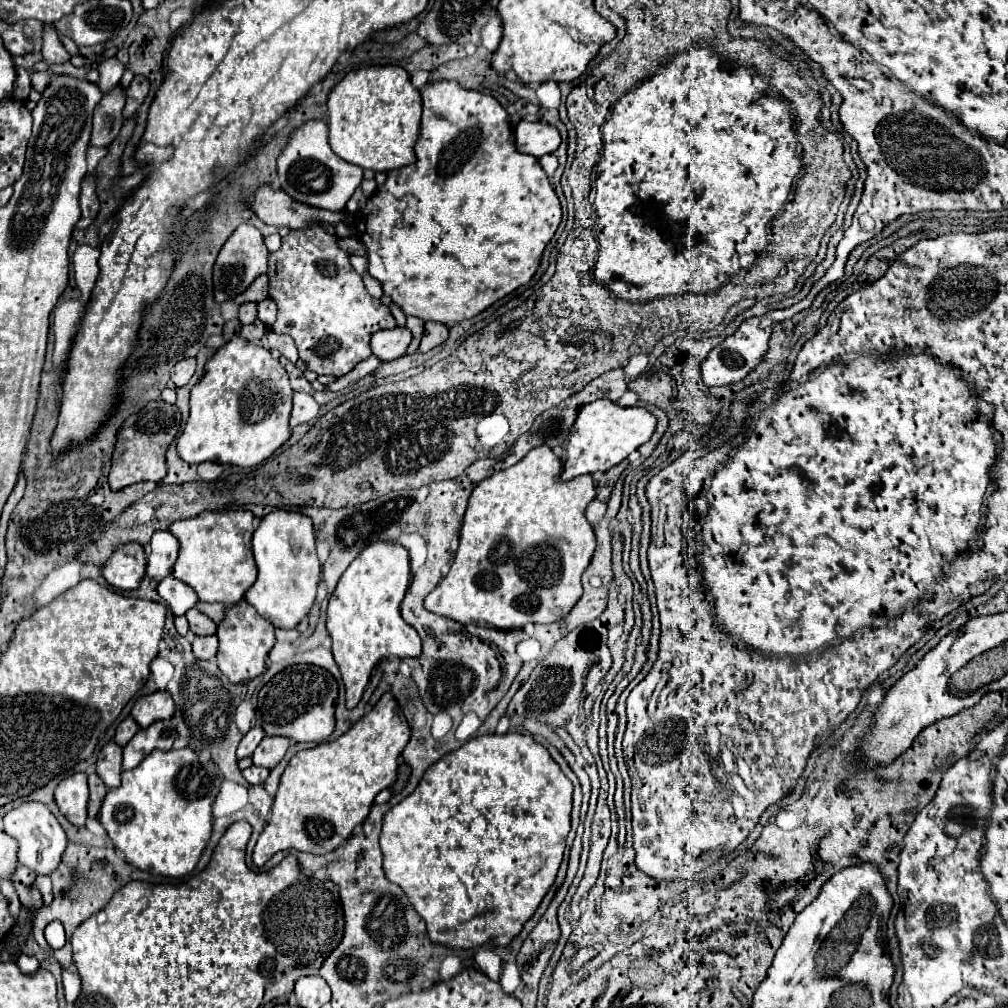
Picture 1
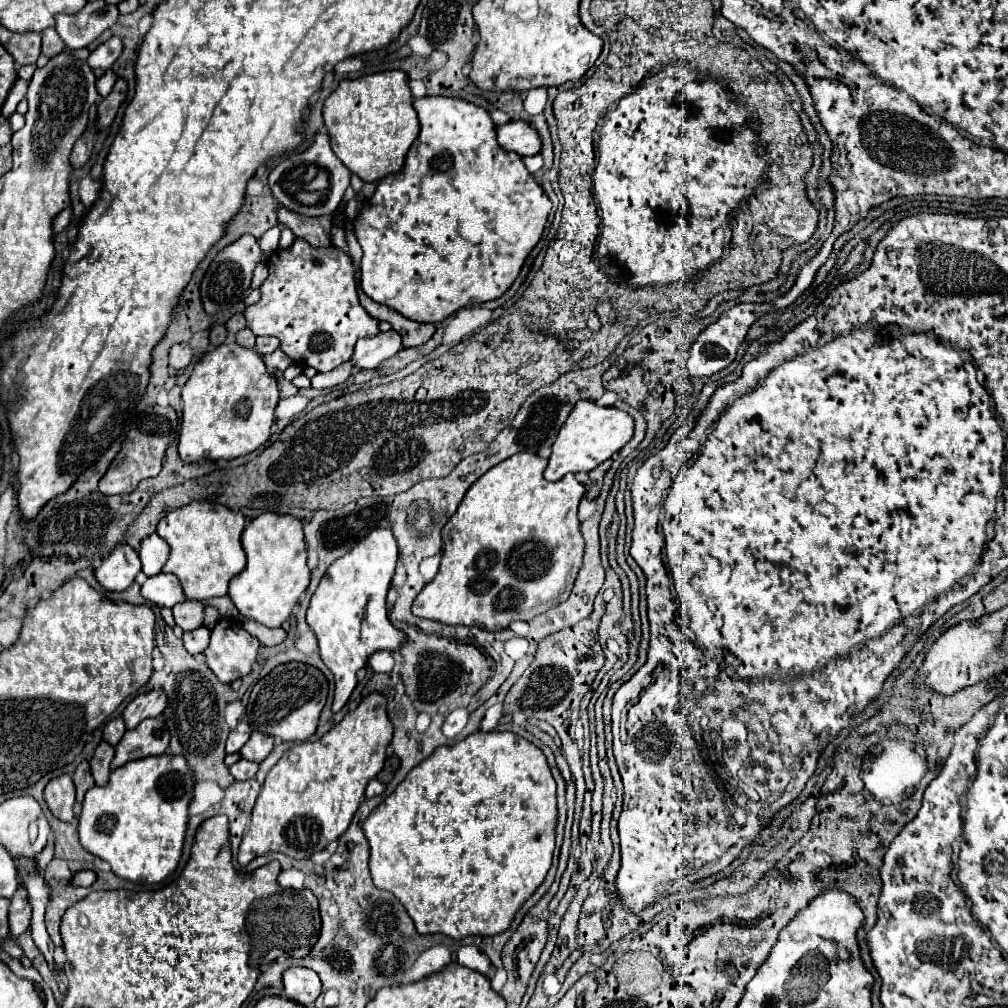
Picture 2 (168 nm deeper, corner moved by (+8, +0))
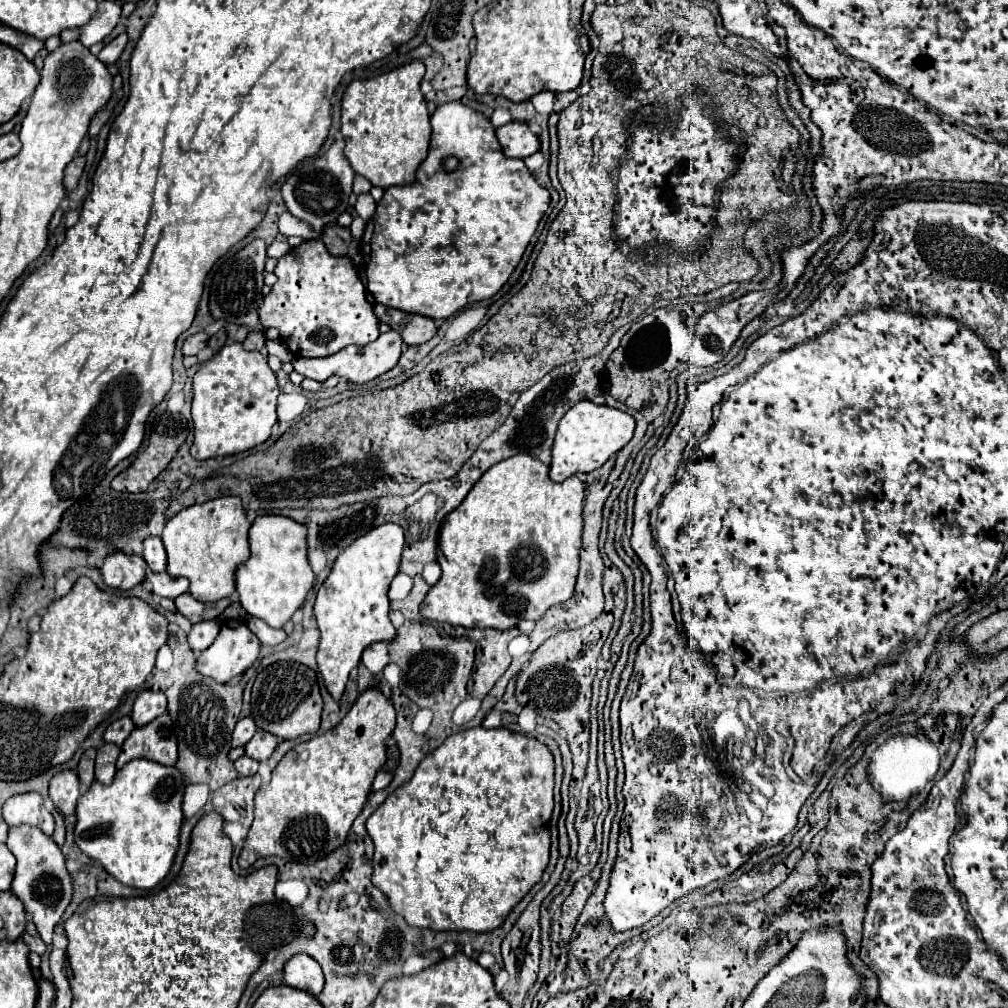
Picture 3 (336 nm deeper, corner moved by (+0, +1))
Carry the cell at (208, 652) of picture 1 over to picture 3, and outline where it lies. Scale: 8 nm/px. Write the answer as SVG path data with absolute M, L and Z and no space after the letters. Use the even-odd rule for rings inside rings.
M207 620L207 622L193 624L193 628L189 632L189 646L191 646L191 650L197 654L197 652L203 652L205 648L209 648L213 644L213 640L217 638L219 628L221 626L219 626L217 620Z

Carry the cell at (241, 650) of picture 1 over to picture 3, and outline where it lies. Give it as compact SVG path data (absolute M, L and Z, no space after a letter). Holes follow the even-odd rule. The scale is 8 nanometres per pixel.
M227 620L215 642L197 658L197 672L219 684L243 674L259 656L259 640L243 620Z

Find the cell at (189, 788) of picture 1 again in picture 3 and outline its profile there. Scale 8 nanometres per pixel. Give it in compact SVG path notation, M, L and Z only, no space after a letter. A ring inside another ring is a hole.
M149 760L127 762L121 770L117 770L109 786L93 782L93 786L79 798L75 812L75 844L83 854L99 862L121 884L145 890L153 888L167 876L179 846L179 828L183 824L183 790L185 778L181 778L181 772L177 768L161 766Z

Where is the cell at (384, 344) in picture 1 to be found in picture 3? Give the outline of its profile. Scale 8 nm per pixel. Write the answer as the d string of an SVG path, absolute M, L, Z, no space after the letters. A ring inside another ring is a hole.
M389 330L387 334L381 334L375 342L367 344L367 346L347 346L343 348L341 352L333 354L333 356L325 356L325 358L293 358L291 364L293 368L303 374L305 378L311 378L311 380L327 380L329 376L341 376L353 384L365 384L365 382L371 382L373 378L389 372L399 356L401 356L401 346L403 346L403 340L397 332Z

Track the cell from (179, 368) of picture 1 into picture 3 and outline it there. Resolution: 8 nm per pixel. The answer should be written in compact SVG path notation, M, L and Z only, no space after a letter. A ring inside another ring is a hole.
M197 332L197 334L187 336L185 342L183 342L183 354L185 356L197 354L199 350L203 350L207 346L207 340L209 340L209 334L207 332Z

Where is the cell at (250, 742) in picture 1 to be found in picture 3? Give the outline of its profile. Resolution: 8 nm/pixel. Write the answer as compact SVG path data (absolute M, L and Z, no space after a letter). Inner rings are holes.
M251 716L241 718L241 720L237 722L237 726L235 726L235 730L233 730L231 746L233 746L233 748L237 748L237 746L245 746L245 744L253 738L255 732L257 732L257 726L255 726L253 718L251 718Z

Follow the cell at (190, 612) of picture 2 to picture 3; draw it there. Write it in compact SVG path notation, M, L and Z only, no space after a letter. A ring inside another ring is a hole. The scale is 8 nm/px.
M189 592L181 594L179 598L175 598L175 606L177 612L181 612L185 618L189 618L193 624L203 622L203 620L215 620L221 616L221 612L231 604L231 598L223 598L217 602L209 602L209 604L201 604L197 602Z

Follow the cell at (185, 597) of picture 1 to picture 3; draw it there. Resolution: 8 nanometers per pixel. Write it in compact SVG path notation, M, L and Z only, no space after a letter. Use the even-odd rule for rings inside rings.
M149 572L147 582L149 582L155 596L161 596L161 598L165 596L165 598L171 598L171 600L189 590L187 578L173 578L167 572L159 572L159 574Z

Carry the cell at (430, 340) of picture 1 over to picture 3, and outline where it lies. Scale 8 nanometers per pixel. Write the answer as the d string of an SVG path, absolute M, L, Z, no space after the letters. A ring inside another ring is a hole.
M375 304L375 316L381 322L389 324L391 330L399 332L407 346L419 346L419 344L431 340L433 334L437 332L435 322L431 318L417 316L417 314L405 314L401 310L393 310L393 308L387 308L381 304Z

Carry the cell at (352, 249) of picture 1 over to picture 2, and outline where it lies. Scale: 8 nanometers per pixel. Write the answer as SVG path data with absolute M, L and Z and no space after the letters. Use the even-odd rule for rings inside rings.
M279 207L277 219L281 225L291 229L295 233L295 237L305 239L313 247L331 245L331 223L323 221L323 217L305 217L305 215L297 215L285 207Z

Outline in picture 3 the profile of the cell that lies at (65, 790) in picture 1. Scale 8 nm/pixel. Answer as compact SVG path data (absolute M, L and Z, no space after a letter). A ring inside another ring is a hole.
M63 770L51 778L49 784L49 798L53 800L55 808L65 816L75 814L75 806L79 800L79 778L73 770Z

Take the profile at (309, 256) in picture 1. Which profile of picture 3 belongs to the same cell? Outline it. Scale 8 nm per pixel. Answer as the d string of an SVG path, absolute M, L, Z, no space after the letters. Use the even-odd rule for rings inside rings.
M305 240L279 258L277 282L265 296L259 316L265 328L279 328L293 356L321 358L349 344L365 346L379 336L379 320L365 298L365 288L349 258L333 258L321 240Z

